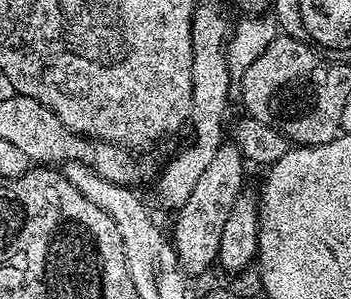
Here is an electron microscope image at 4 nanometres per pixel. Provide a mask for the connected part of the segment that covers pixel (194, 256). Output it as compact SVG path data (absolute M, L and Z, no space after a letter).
M222 142L211 160L211 165L199 176L195 189L187 203L176 212L177 224L171 230L171 242L177 251L177 264L186 276L201 275L209 266L217 263L219 237L223 237L223 225L227 225L227 216L231 214L231 205L240 197L245 179L246 160L236 142Z

